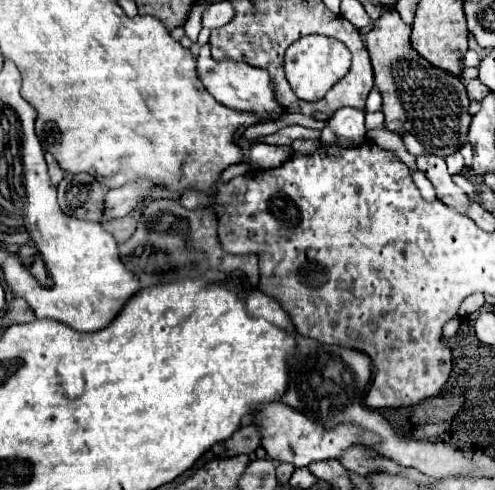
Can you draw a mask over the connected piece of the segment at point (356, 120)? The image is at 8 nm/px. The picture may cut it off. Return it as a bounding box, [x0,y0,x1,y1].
[321,108,365,146]

